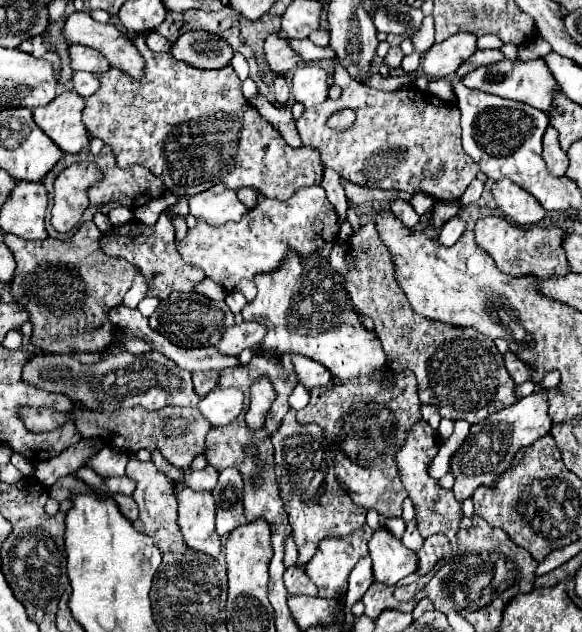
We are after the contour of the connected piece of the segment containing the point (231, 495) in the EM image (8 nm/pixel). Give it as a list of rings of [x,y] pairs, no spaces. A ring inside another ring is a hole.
[[[236,468],[222,470],[218,484],[212,490],[212,496],[216,500],[216,532],[220,536],[230,534],[230,530],[246,522],[242,508],[242,494],[244,494],[244,482],[240,478],[240,472]]]

